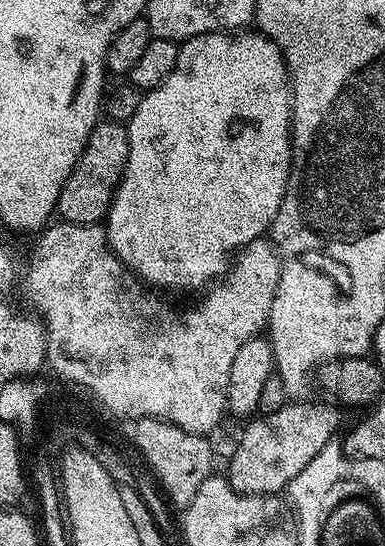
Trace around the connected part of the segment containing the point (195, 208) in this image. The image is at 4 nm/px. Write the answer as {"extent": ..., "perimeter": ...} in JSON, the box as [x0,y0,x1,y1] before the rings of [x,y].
{"extent":[105,31,293,291],"perimeter":[[[224,31],[197,35],[179,45],[177,67],[169,71],[169,79],[157,87],[146,90],[141,99],[141,107],[133,119],[125,122],[129,135],[129,159],[123,178],[111,201],[111,210],[105,218],[107,241],[126,269],[131,270],[140,281],[156,290],[199,289],[203,291],[226,274],[233,255],[250,241],[264,236],[271,228],[271,220],[277,215],[283,197],[287,194],[293,177],[291,169],[291,86],[287,76],[287,65],[283,55],[268,37],[258,31]]]}

